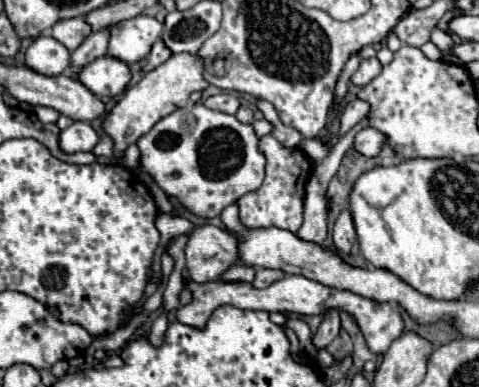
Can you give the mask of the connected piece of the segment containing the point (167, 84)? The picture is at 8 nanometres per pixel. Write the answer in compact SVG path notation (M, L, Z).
M188 52L172 54L172 58L168 58L164 64L144 74L144 78L138 84L130 86L104 120L104 132L114 140L114 158L120 160L124 150L130 144L134 144L140 136L144 136L160 118L186 106L192 92L206 90L210 84L204 80L202 72L204 72L202 56L188 54Z

